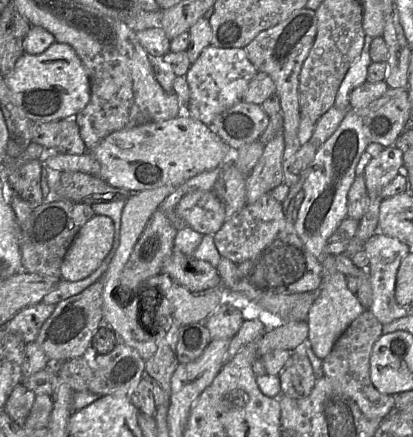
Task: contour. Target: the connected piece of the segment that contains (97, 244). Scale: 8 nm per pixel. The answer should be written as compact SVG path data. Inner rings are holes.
M94 214L81 227L65 254L62 279L75 282L91 275L110 252L114 231L111 218Z

